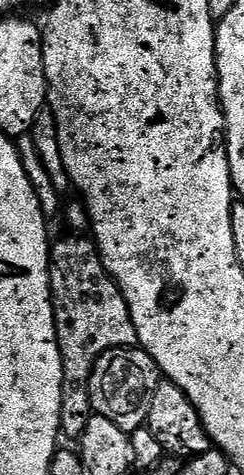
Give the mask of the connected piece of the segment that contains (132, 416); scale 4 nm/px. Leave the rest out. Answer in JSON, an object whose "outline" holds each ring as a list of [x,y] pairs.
{"outline":[[[139,345],[115,347],[97,357],[89,378],[89,399],[95,414],[114,421],[118,429],[136,433],[148,422],[152,414],[152,402],[158,385],[162,382],[160,366]]]}

